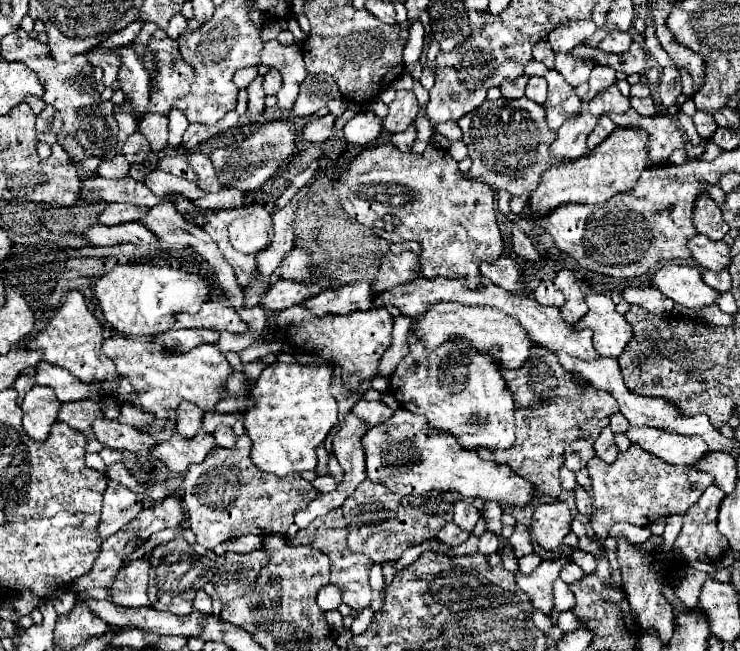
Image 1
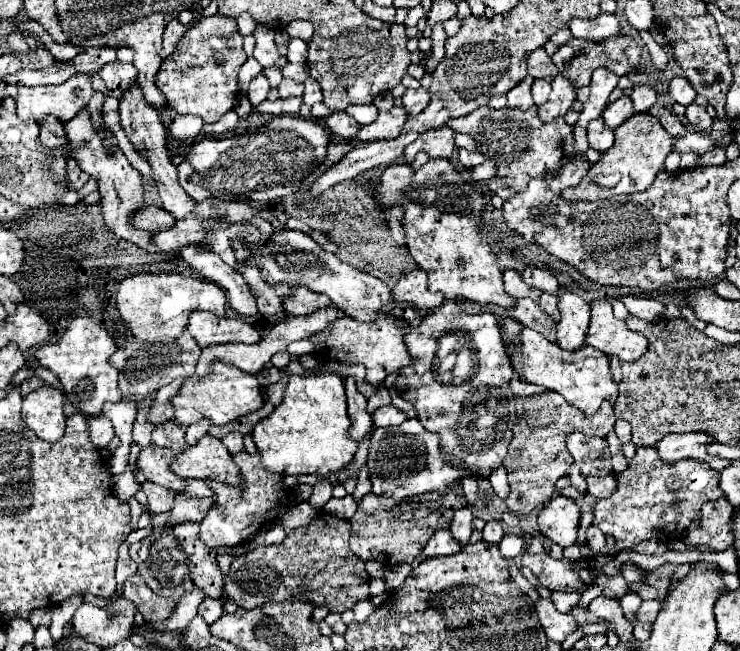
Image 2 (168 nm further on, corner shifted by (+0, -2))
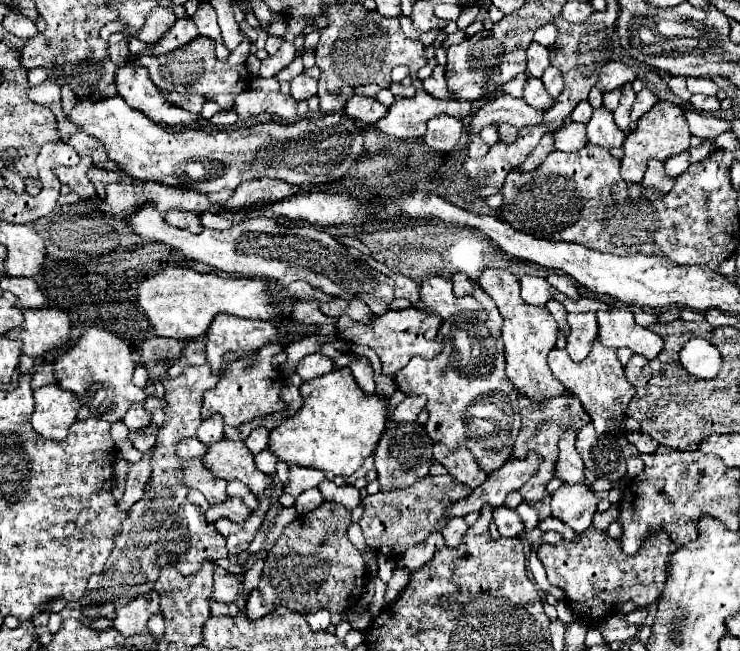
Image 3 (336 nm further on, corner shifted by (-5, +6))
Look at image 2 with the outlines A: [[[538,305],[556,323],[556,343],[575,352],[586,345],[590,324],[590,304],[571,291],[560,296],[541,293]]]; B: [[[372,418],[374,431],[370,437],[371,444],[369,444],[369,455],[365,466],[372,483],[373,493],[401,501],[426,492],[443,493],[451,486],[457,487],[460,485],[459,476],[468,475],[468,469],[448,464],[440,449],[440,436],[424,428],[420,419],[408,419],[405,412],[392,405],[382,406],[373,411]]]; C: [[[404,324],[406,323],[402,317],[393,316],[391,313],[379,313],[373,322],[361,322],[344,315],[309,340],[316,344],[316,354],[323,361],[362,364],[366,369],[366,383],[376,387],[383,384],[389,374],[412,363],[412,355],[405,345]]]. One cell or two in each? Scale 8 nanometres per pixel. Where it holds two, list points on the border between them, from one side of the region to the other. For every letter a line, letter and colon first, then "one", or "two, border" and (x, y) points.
A: two, border (558, 296), (559, 319), (557, 323)
B: two, border (408, 419), (396, 425), (374, 427)
C: one

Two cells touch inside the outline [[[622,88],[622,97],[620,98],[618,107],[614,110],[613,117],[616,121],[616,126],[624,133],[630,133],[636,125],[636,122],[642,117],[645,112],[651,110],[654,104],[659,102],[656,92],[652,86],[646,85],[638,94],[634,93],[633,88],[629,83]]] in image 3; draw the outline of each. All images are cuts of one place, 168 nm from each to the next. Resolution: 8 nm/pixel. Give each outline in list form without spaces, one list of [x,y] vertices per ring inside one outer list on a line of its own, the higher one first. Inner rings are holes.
[[[629,83],[625,84],[625,86],[621,86],[622,88],[622,97],[620,98],[618,107],[614,110],[613,117],[616,121],[616,126],[620,128],[620,130],[627,133],[627,128],[630,127],[630,114],[632,110],[632,105],[634,105],[634,101],[636,98],[635,91],[630,87]]]
[[[646,85],[638,94],[636,93],[636,98],[630,114],[630,127],[627,128],[627,133],[630,133],[630,131],[634,129],[638,119],[640,119],[645,112],[651,110],[652,106],[658,102],[658,96],[652,89],[652,86]]]

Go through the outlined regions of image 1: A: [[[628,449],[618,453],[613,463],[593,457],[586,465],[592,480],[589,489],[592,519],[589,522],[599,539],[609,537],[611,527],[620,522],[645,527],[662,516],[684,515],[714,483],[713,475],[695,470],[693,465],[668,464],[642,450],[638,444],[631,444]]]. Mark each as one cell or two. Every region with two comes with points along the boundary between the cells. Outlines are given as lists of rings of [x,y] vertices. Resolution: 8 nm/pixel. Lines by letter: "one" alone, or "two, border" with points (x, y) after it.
A: one

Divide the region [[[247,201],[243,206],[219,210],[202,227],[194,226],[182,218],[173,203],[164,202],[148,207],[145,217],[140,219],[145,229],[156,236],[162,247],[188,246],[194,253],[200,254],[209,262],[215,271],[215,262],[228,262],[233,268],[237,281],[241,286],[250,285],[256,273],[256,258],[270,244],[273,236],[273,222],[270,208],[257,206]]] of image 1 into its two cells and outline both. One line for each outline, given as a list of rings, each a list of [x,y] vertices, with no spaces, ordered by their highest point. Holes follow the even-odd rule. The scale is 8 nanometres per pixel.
[[[161,201],[153,207],[148,207],[140,222],[156,236],[156,241],[162,247],[188,246],[194,253],[206,259],[213,271],[215,262],[225,262],[223,253],[209,234],[202,230],[202,227],[194,226],[182,218],[171,202]]]
[[[247,201],[243,206],[229,208],[228,210],[219,210],[212,215],[210,219],[202,225],[202,230],[212,238],[217,244],[223,257],[233,268],[237,281],[241,286],[250,285],[256,273],[256,258],[263,249],[270,244],[273,236],[273,222],[270,208],[257,206]]]

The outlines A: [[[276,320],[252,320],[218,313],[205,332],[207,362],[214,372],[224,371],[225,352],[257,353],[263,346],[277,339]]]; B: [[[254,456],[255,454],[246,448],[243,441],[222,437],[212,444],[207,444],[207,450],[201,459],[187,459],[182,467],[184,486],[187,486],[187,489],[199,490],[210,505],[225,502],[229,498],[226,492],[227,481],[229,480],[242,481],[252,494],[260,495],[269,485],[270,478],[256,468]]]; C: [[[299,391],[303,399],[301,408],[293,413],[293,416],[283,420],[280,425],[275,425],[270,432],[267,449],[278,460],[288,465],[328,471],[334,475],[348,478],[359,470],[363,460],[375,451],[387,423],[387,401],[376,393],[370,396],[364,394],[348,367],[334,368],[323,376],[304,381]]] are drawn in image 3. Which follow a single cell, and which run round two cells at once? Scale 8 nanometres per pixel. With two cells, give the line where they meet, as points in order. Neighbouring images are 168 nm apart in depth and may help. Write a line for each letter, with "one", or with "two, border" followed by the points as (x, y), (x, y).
A: one
B: two, border (201, 459), (200, 462), (215, 476), (227, 480)
C: one

